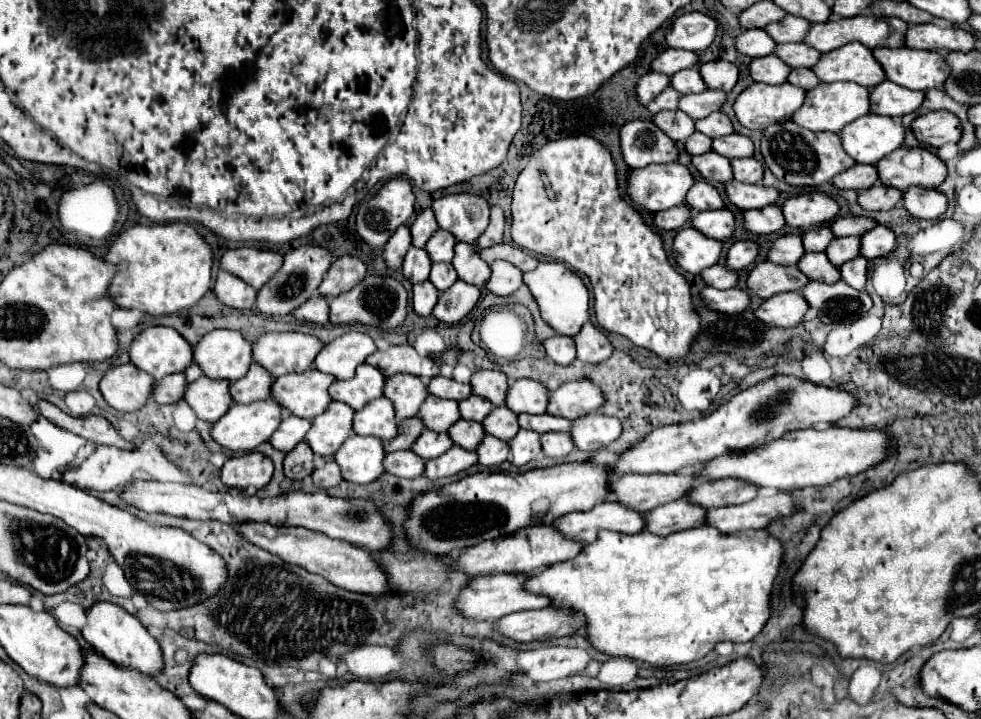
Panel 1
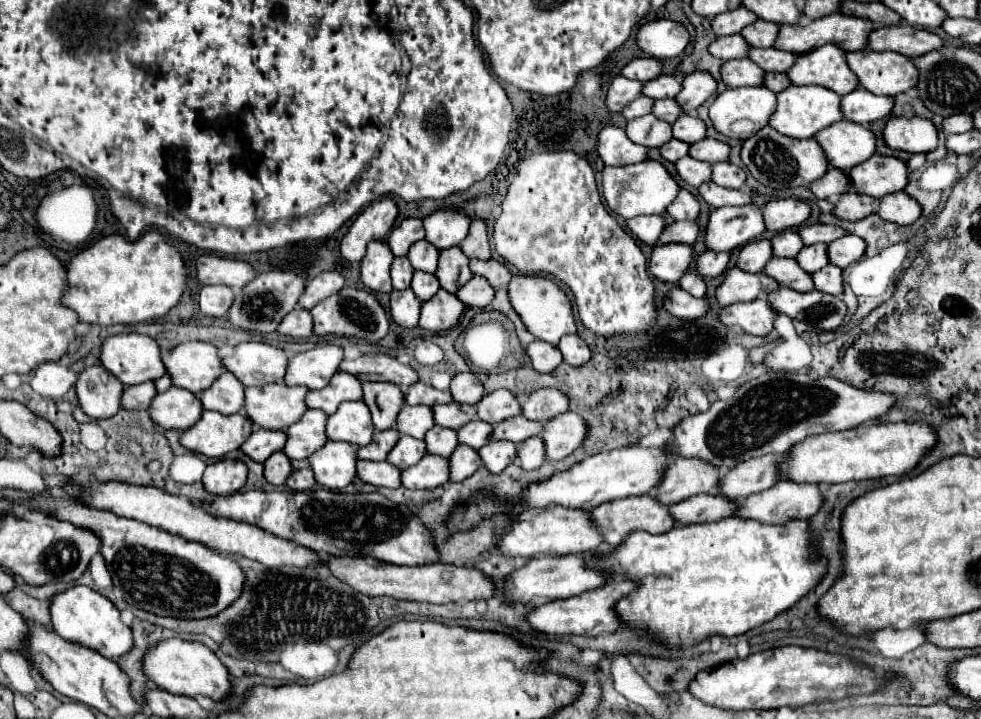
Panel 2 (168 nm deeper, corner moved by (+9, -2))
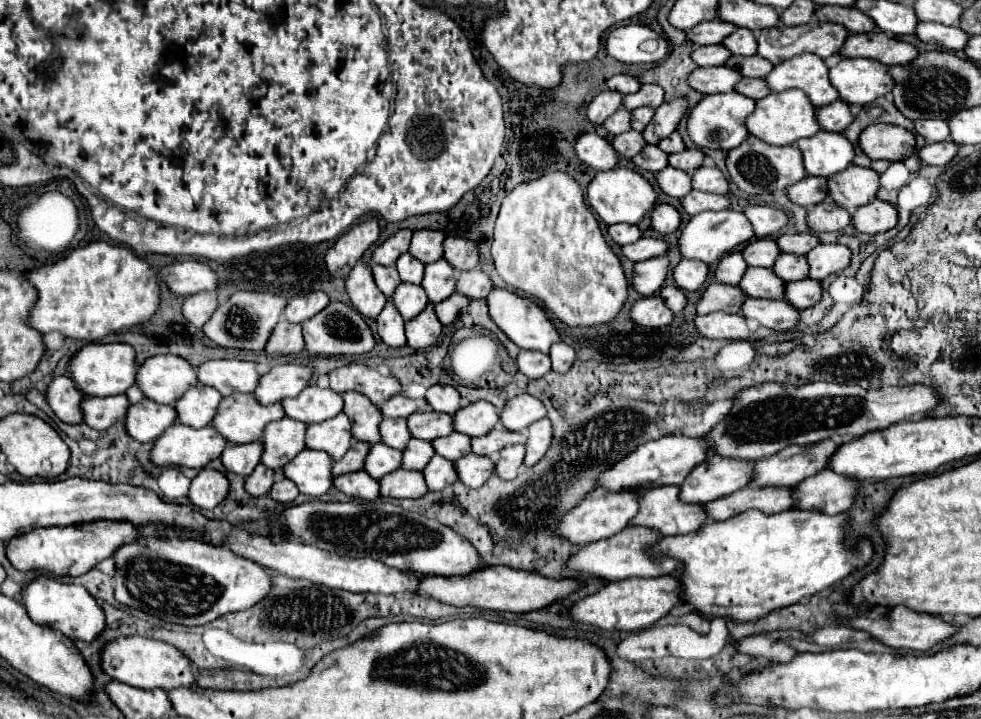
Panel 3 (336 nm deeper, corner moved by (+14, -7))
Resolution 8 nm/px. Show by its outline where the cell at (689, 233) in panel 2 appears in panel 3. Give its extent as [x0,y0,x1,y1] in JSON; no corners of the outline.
[622,238,668,262]

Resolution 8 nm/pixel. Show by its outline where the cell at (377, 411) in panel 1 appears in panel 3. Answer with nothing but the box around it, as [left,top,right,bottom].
[306,412,350,460]

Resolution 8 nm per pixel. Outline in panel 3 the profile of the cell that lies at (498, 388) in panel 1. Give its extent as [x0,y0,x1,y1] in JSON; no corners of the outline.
[424,384,460,414]

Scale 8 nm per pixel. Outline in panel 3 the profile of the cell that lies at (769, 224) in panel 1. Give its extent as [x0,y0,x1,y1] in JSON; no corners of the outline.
[678,210,754,264]

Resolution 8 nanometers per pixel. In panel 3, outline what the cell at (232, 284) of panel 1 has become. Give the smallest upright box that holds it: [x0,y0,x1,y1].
[182,292,216,328]

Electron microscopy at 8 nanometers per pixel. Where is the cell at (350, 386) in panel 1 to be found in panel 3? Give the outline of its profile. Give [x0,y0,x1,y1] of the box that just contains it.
[280,386,342,424]

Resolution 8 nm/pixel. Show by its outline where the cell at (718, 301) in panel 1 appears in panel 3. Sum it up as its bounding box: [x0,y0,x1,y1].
[630,296,672,328]

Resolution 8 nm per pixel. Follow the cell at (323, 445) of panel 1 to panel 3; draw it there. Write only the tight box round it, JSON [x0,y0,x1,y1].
[260,418,306,470]

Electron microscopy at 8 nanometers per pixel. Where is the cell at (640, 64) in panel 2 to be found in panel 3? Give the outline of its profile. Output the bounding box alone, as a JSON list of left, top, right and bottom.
[606,74,640,94]

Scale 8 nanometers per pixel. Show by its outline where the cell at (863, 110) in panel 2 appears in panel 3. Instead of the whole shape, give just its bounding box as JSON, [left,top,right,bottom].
[816,100,854,132]

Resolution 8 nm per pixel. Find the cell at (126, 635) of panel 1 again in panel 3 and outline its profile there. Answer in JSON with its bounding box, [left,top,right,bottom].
[22,576,104,642]

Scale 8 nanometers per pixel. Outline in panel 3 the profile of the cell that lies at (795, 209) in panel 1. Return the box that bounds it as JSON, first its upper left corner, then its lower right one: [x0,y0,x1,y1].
[744,204,788,238]

